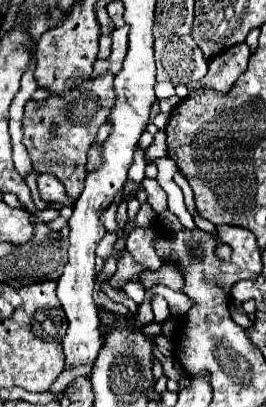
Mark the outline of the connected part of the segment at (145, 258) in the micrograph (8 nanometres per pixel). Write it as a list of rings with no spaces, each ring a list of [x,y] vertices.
[[[136,226],[125,244],[135,261],[150,271],[157,271],[162,265],[154,247],[154,241],[158,237],[159,233],[153,227]]]

